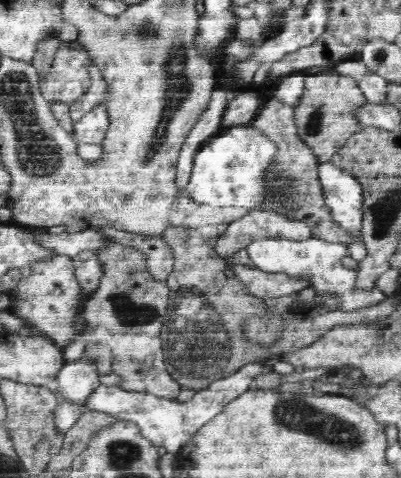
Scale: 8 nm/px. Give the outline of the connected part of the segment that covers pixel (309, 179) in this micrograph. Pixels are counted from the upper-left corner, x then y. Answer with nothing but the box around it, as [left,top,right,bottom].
[254,97,364,244]

